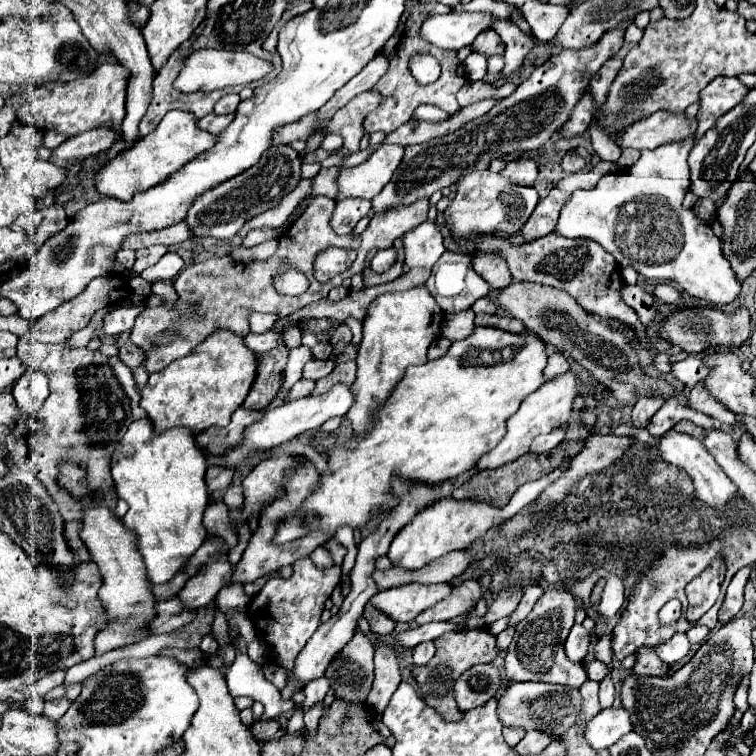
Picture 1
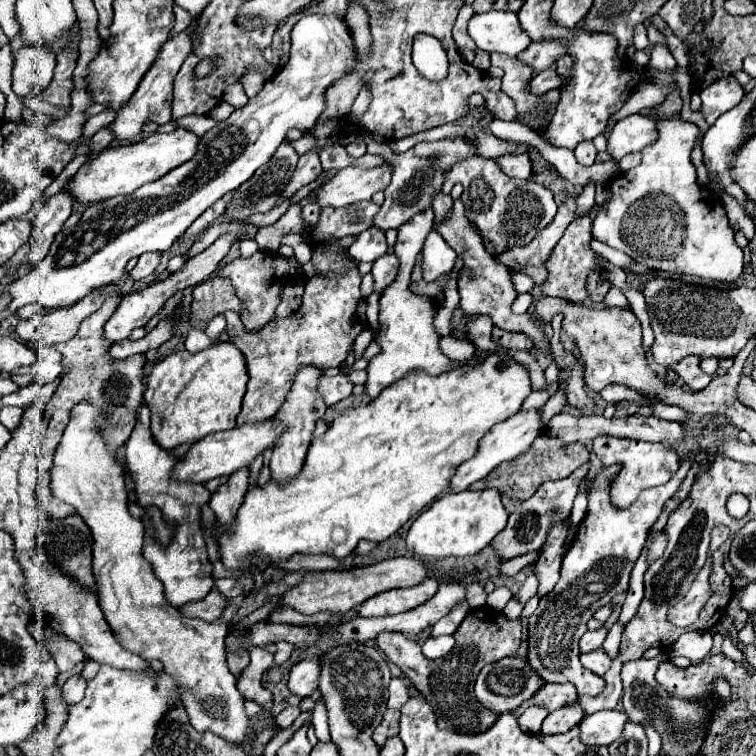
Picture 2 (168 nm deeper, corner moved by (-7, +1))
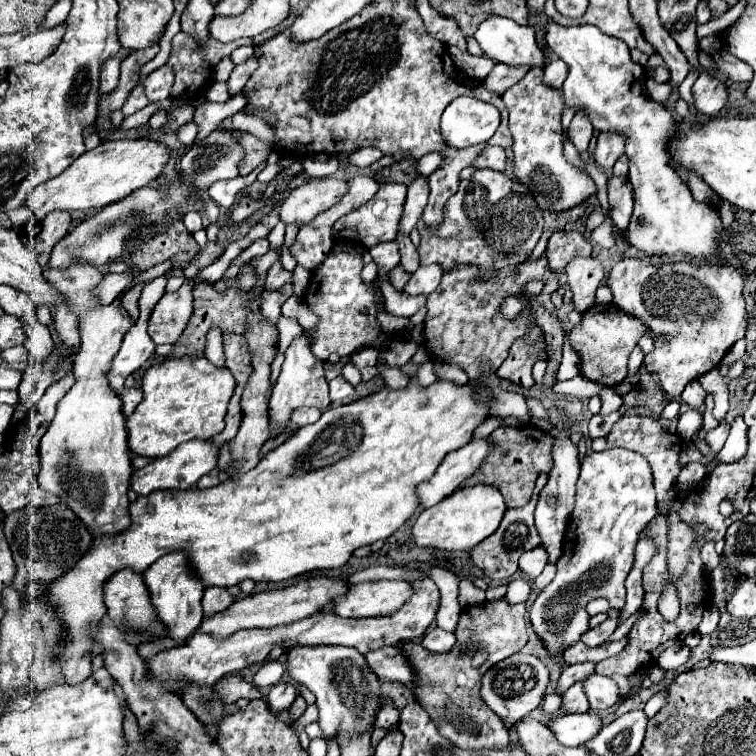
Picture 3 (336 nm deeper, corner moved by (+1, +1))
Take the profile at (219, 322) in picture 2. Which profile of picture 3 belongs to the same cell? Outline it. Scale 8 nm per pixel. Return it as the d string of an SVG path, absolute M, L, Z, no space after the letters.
M213 327L207 335L207 349L205 349L205 357L215 365L215 367L225 367L225 353L223 353L223 339L221 339L221 331L217 327Z

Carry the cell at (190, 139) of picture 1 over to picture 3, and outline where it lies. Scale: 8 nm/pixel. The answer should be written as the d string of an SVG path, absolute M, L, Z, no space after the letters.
M107 139L87 151L59 177L41 183L25 201L31 209L31 221L43 221L53 209L87 211L101 209L109 203L125 199L135 189L149 185L165 167L169 149L155 139Z

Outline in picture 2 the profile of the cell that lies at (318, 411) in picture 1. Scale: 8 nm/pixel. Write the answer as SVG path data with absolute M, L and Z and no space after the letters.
M265 419L265 421L257 421L257 423L249 423L243 427L235 427L229 431L221 431L221 433L211 433L209 437L203 437L201 441L193 443L193 447L187 451L187 455L177 463L173 477L179 481L197 481L197 483L207 483L209 479L215 477L223 477L223 475L231 475L237 469L249 467L259 455L265 453L265 449L273 447L275 441L287 431L287 425L277 419Z

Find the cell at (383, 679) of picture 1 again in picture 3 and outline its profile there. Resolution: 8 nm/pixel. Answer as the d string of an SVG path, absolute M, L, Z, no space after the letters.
M385 703L377 715L377 721L375 721L375 727L393 727L399 723L399 711L395 709L395 705L391 703Z

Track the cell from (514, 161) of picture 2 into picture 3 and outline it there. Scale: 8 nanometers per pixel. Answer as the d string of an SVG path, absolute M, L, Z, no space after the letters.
M485 147L481 151L481 155L473 161L473 167L481 169L481 167L487 167L487 169L495 169L495 171L503 171L505 169L505 161L507 161L507 155L501 147Z

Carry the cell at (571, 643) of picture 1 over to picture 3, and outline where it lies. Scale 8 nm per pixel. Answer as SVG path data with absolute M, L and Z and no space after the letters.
M613 615L613 617L609 617L607 621L603 621L601 625L589 629L587 633L583 633L583 635L581 635L581 641L583 641L585 645L599 647L599 645L603 645L603 643L611 637L611 633L617 629L617 625L619 625L619 617Z

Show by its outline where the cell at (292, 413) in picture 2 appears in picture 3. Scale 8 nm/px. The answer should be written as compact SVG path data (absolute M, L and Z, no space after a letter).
M301 333L299 337L293 339L293 343L285 351L281 375L277 377L277 383L275 383L273 395L271 395L271 423L279 425L279 429L283 431L287 427L287 423L291 421L291 413L297 407L309 405L309 407L319 407L321 411L325 411L330 404L329 385L323 375L323 361L313 357L309 337L307 337L307 333Z

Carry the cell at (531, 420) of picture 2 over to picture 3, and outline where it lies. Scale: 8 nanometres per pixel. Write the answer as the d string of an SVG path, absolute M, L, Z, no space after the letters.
M477 439L477 441L463 445L461 449L453 451L453 453L449 453L441 461L435 475L431 479L423 481L421 485L417 485L415 493L419 499L419 507L421 509L433 507L447 495L451 495L461 485L461 481L471 477L481 467L481 463L491 453L491 449L493 447L491 447L489 439Z

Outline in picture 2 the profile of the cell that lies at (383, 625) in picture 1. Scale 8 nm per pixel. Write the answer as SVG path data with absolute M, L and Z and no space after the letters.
M479 607L465 617L453 636L456 641L455 647L449 651L449 655L435 661L427 659L421 653L421 647L403 633L379 633L375 643L423 693L423 697L433 707L437 715L437 725L441 729L457 733L481 733L495 723L497 713L477 703L473 695L475 677L479 675L483 665L515 655L521 643L521 621L509 621L503 617L503 613L493 611L491 607Z

